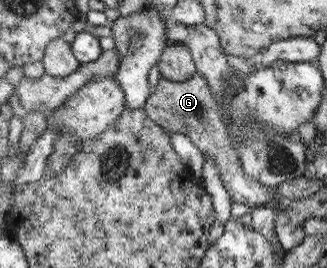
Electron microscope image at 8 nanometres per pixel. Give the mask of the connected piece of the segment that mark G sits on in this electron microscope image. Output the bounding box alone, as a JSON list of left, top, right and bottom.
[146,71,281,211]

